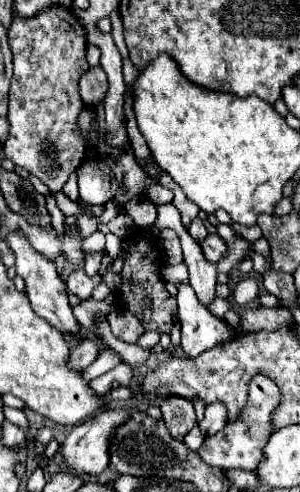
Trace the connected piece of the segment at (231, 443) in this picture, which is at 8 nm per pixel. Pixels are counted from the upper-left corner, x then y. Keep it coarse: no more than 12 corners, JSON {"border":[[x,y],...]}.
{"border":[[266,376],[250,384],[240,420],[204,438],[208,466],[254,470],[272,432],[280,392]]}

